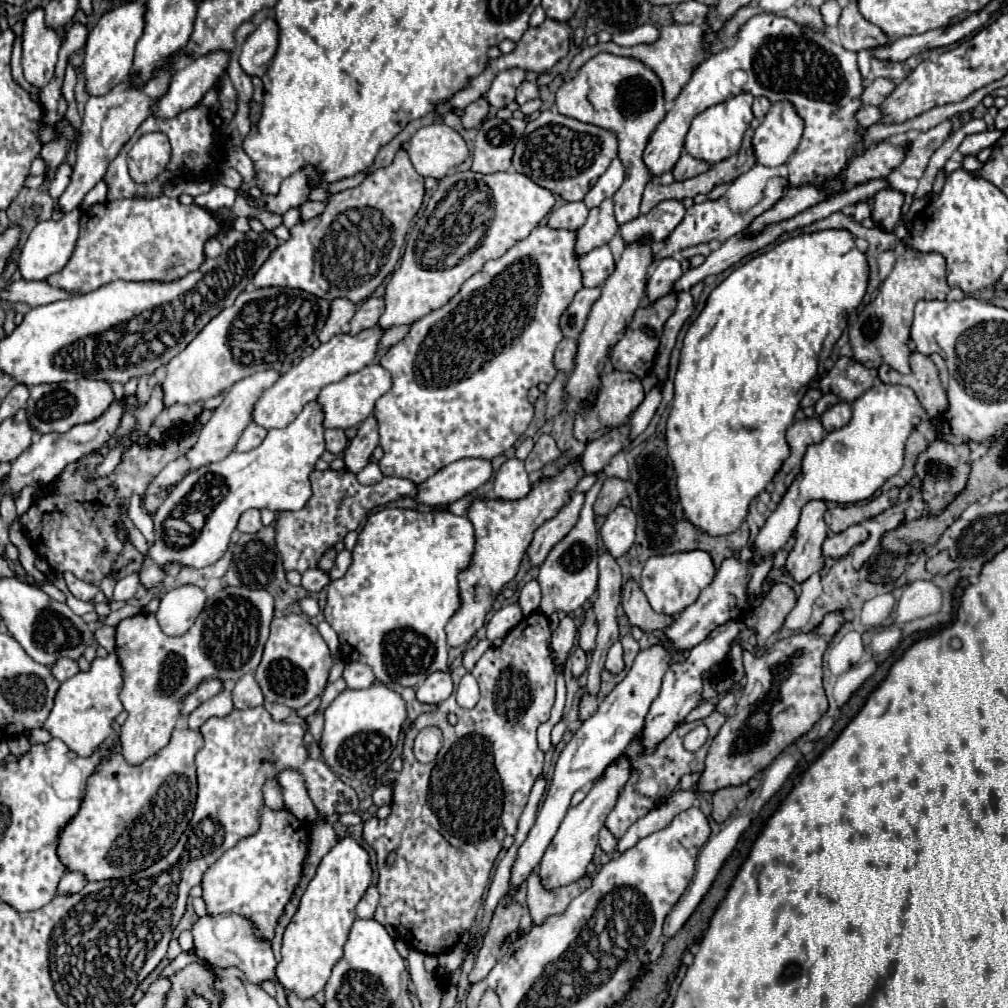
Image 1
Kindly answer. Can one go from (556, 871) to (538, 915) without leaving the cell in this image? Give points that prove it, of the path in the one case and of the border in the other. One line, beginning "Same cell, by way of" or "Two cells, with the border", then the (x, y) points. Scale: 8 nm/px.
Two cells, with the border (537, 869), (542, 884), (547, 889), (567, 886), (572, 884), (572, 882), (577, 882), (582, 876), (587, 875)

